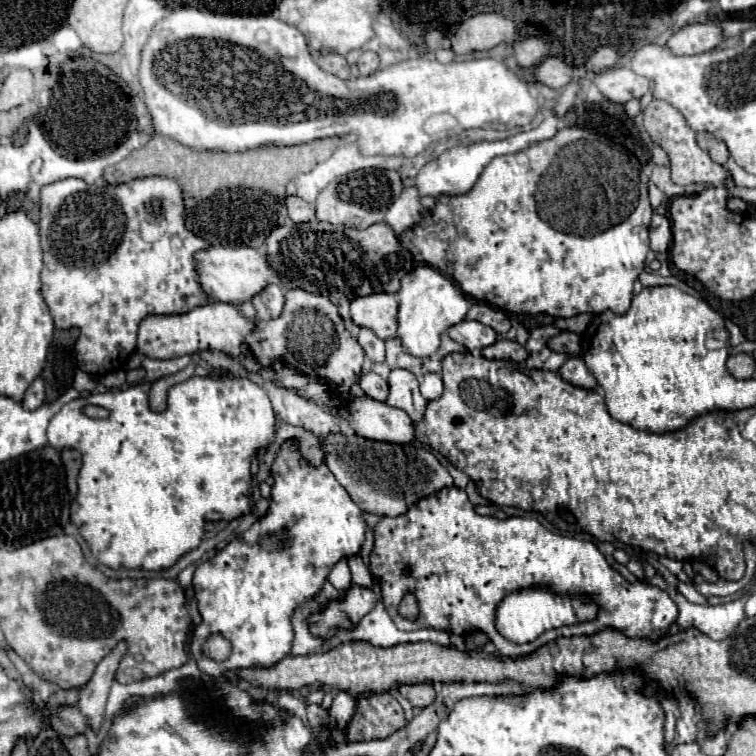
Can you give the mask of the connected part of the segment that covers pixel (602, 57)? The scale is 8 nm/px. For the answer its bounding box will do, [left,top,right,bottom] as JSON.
[586,47,618,73]

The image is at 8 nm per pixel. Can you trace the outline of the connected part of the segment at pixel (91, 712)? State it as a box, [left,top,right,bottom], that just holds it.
[78,643,126,733]

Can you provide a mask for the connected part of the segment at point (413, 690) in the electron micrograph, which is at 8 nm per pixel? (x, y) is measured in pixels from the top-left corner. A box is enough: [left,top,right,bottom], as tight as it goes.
[398,683,436,707]

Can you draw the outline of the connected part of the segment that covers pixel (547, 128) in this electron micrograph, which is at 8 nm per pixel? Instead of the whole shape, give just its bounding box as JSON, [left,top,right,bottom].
[414,113,560,197]

